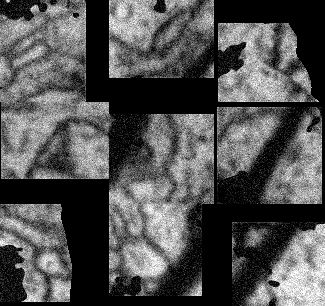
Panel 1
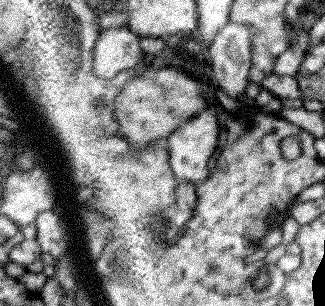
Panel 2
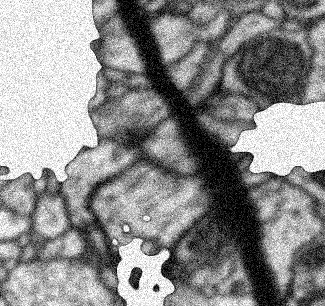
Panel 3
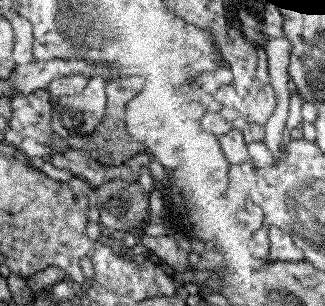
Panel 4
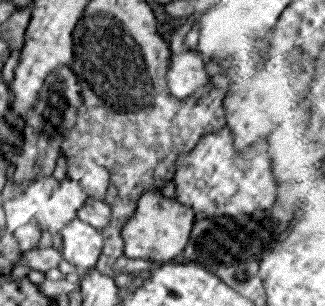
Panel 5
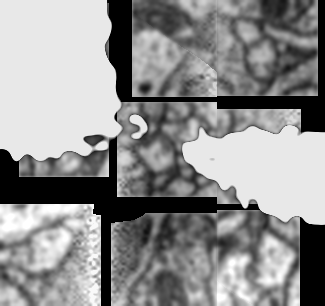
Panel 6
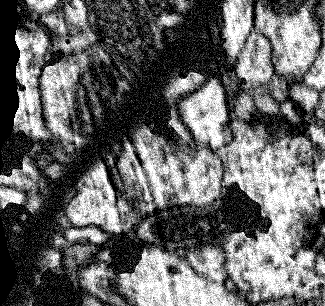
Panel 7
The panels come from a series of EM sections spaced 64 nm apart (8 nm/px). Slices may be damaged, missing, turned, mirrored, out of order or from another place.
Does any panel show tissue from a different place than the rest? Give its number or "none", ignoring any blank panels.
4

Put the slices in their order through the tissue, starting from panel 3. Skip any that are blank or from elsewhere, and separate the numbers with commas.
3, 1, 6, 7, 2, 5

